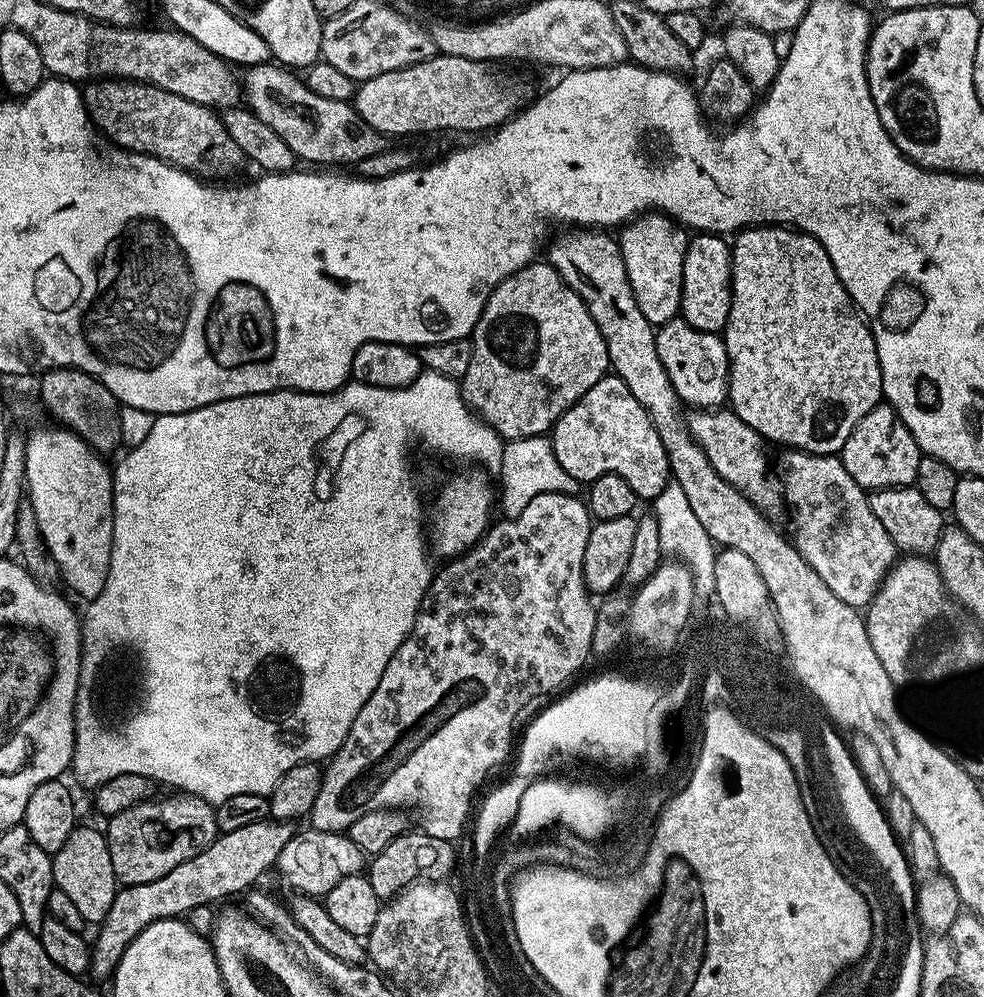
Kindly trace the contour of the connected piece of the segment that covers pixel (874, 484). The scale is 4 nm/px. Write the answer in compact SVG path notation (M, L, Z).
M881 402L862 418L862 422L858 422L858 426L854 426L838 455L846 466L846 474L850 474L858 486L866 490L879 490L915 485L922 453L918 442L914 442L914 434L906 430L902 418L891 404Z

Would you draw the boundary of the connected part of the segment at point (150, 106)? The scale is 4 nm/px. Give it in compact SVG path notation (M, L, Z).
M96 78L85 83L82 88L84 105L88 111L88 119L96 125L101 136L117 144L126 152L141 152L143 156L156 156L173 164L184 172L199 176L205 182L224 182L245 163L242 150L226 134L223 119L213 109L202 106L198 102L190 102L178 94L170 94L166 90L156 88L152 84L142 84L138 80L121 80L119 78Z

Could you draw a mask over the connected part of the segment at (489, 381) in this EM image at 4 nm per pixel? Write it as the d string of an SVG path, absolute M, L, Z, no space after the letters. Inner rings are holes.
M533 262L507 276L488 295L470 339L473 354L466 374L458 382L460 393L468 407L505 442L551 433L560 415L570 410L610 368L602 330L590 318L582 298L547 262Z

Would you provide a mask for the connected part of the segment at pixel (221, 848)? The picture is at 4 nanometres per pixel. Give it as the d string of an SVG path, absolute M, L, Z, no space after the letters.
M269 818L250 822L250 826L242 826L242 830L217 835L216 841L202 850L202 854L194 854L194 858L190 858L190 862L182 862L182 866L174 866L170 874L162 874L162 878L154 878L154 882L121 887L114 902L110 902L106 918L95 929L96 941L93 939L90 944L91 975L107 981L115 972L126 946L130 946L130 942L134 942L146 926L159 920L183 917L194 910L194 906L212 906L215 900L247 893L255 885L252 883L271 864L273 867L279 861L282 850L286 850L286 842L290 842L293 834L293 825L283 820Z

